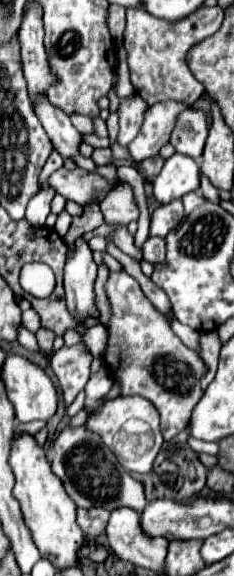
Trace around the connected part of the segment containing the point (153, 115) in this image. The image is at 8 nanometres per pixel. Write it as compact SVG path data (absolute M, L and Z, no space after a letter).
M163 101L155 103L145 111L145 121L139 135L129 143L131 157L135 161L145 161L149 157L157 157L159 149L169 143L171 131L175 129L179 113L189 109L187 103L181 101Z

